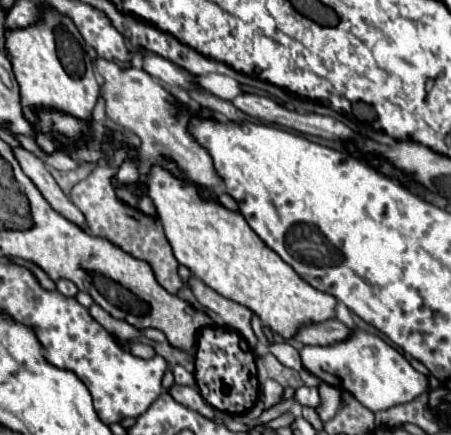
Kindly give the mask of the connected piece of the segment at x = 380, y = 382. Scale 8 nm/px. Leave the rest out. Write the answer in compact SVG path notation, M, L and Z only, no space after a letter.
M352 328L350 336L342 342L334 342L330 346L304 346L300 350L300 358L304 368L316 378L340 390L348 390L362 406L372 412L406 404L428 388L426 376L416 372L396 348L388 346L382 338L358 328Z

